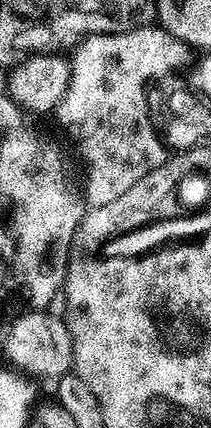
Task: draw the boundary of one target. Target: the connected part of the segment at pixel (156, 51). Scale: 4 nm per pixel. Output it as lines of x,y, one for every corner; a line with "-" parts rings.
160,25
136,27
134,31
114,35
89,35
72,48
69,89
57,103
55,118
58,125
69,134
70,141
77,146
77,151
85,162
83,194
89,207
115,201
126,189
131,189
139,177
144,177
151,169
156,169
165,162
167,150
165,151
149,120
149,95
145,92
145,86
156,75
161,75
172,67
183,66
188,61
189,54
189,44
182,43

